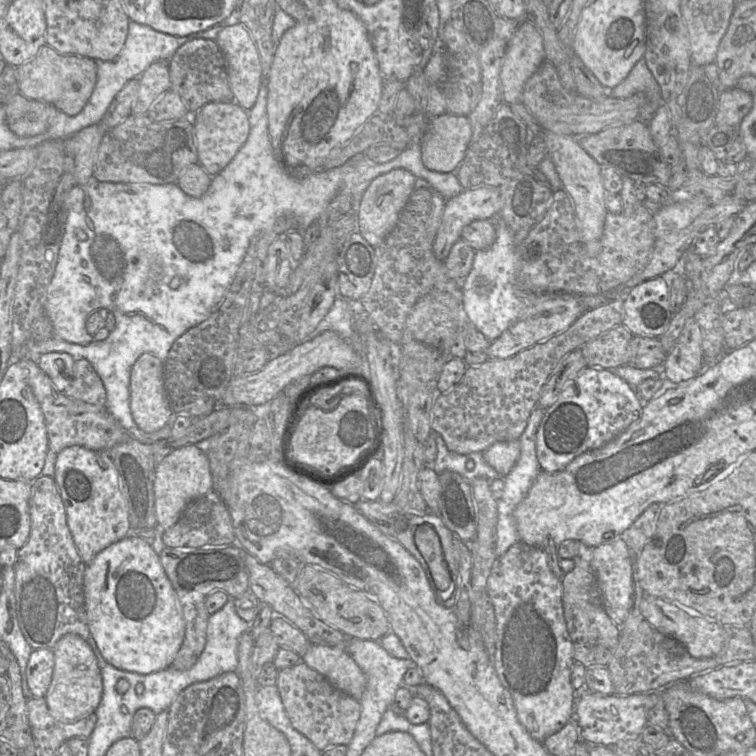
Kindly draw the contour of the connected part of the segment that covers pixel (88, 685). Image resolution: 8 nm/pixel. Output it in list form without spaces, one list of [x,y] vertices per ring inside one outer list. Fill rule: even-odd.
[[[76,634],[62,636],[53,652],[53,676],[44,698],[53,718],[62,723],[74,723],[93,714],[99,706],[103,694],[101,670],[91,646]]]

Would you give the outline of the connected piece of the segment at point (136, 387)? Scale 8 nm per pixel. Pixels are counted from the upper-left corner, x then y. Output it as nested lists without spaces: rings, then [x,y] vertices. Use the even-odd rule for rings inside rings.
[[[143,353],[131,369],[130,410],[145,433],[160,430],[175,415],[164,387],[163,362],[151,353]]]

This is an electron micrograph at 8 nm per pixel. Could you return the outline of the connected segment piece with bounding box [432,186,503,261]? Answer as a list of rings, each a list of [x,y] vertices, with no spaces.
[[[494,186],[463,189],[448,199],[432,244],[435,257],[444,261],[452,246],[461,239],[464,227],[475,220],[494,219],[502,205],[502,194]]]

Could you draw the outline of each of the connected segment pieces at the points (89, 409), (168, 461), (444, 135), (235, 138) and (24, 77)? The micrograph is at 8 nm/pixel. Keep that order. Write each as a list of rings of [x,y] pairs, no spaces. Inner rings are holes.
[[[21,359],[19,364],[26,371],[28,384],[43,412],[48,435],[48,449],[57,454],[70,446],[108,451],[120,441],[129,439],[128,432],[104,407],[65,396],[54,387],[50,378],[31,359]]]
[[[195,445],[174,449],[155,468],[154,496],[157,526],[167,530],[177,523],[187,505],[213,490],[213,477],[206,454]]]
[[[442,114],[432,118],[420,142],[424,166],[437,172],[455,173],[465,158],[471,136],[467,116]]]
[[[235,101],[210,102],[192,114],[198,164],[211,176],[220,173],[246,142],[250,124],[246,110]]]
[[[48,45],[41,47],[34,58],[15,68],[19,92],[23,96],[49,103],[68,116],[75,116],[82,111],[97,80],[97,65],[94,60],[60,54]]]

